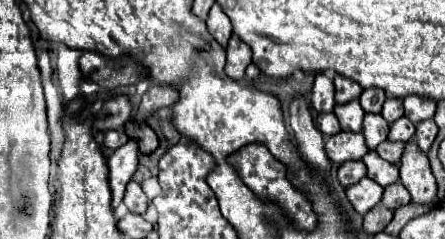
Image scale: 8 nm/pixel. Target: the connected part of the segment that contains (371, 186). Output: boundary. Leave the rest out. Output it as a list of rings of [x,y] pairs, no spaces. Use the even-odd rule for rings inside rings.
[[[367,176],[347,188],[347,198],[359,214],[367,214],[373,206],[377,206],[381,202],[381,196],[383,196],[383,186],[379,186],[375,180]]]

